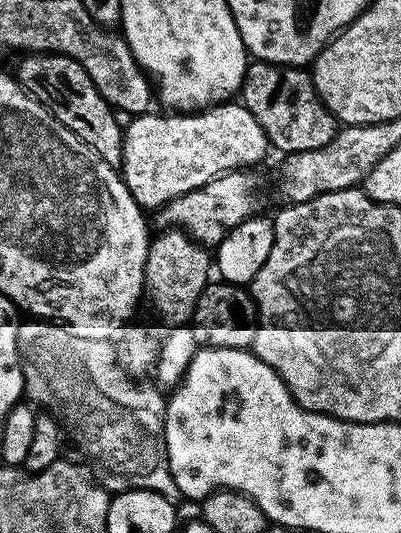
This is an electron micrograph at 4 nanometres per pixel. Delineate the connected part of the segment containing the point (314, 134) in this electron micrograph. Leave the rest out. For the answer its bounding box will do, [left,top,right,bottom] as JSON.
[240,61,340,155]

